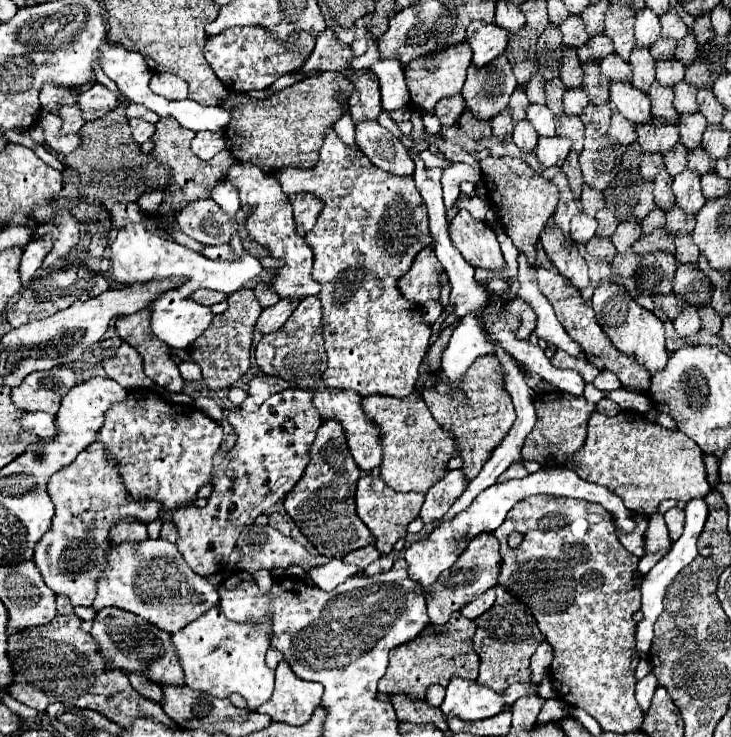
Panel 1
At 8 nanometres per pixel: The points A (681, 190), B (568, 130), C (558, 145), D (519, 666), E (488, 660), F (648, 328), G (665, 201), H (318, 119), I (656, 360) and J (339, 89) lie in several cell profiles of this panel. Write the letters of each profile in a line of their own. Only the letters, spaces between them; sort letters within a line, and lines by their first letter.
A
B
C
D E
F I
G
H J

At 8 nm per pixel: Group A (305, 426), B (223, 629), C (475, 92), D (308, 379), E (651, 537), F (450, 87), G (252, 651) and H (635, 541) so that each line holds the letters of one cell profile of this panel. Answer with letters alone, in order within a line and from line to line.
A
B G
C
D
E
F
H

